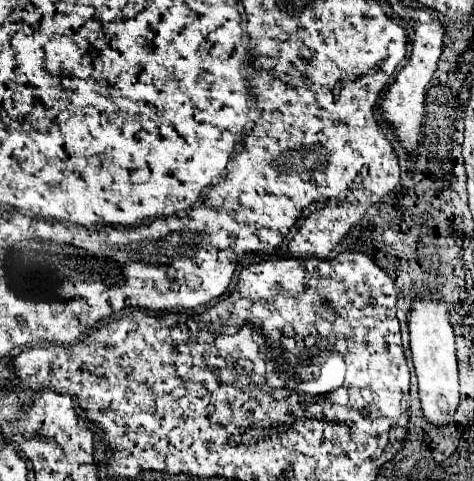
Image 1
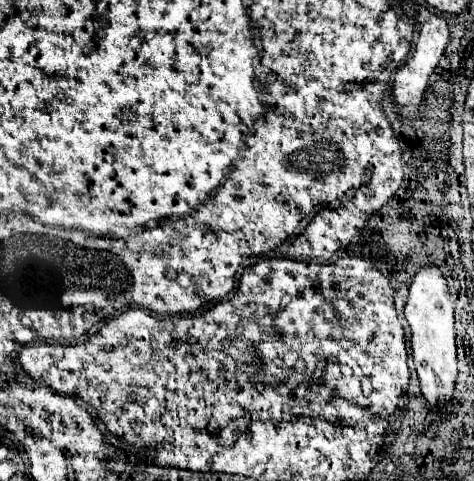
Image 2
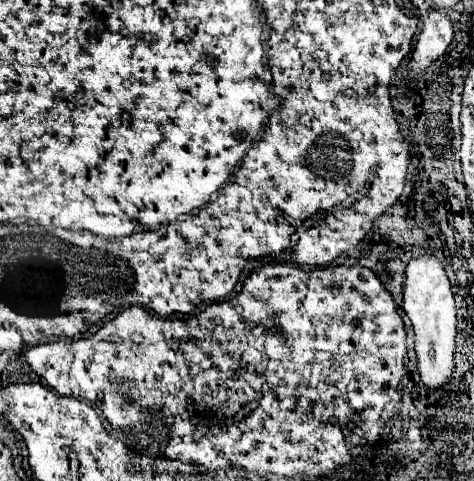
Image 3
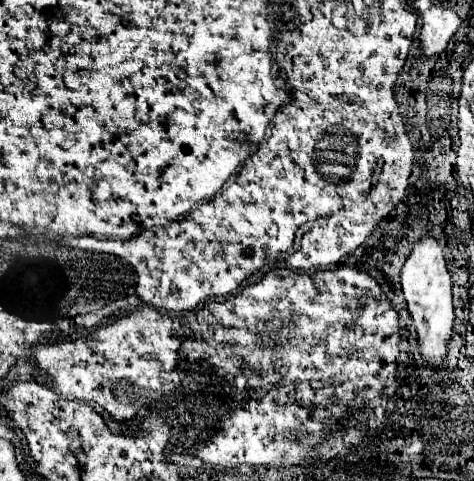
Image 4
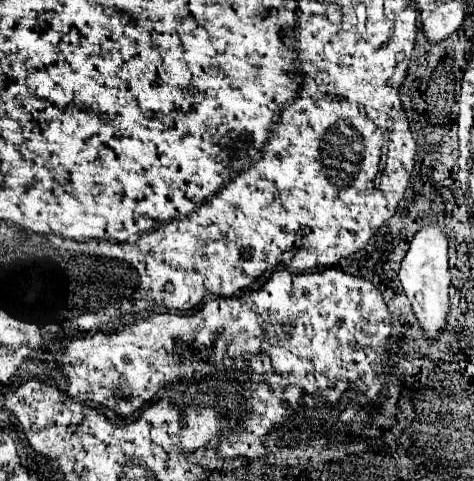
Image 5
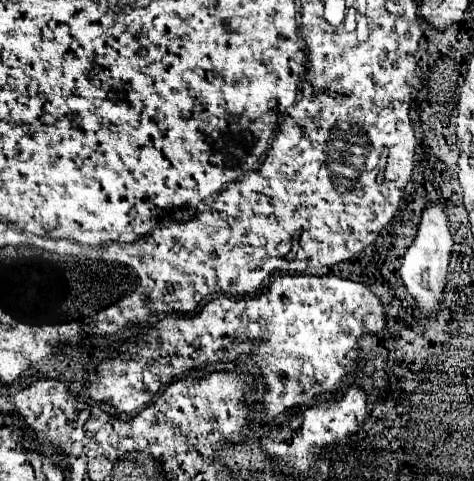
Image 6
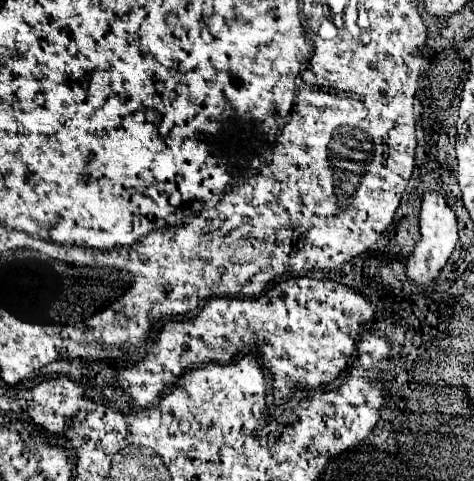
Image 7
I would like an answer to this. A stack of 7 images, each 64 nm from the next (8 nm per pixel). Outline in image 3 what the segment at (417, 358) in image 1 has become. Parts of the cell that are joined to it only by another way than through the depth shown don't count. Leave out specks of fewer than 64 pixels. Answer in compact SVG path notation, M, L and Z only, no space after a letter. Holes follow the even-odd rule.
M432 254L414 258L406 268L404 312L414 328L414 350L418 372L428 390L444 388L454 372L454 338L456 338L456 304L450 282L440 260Z

